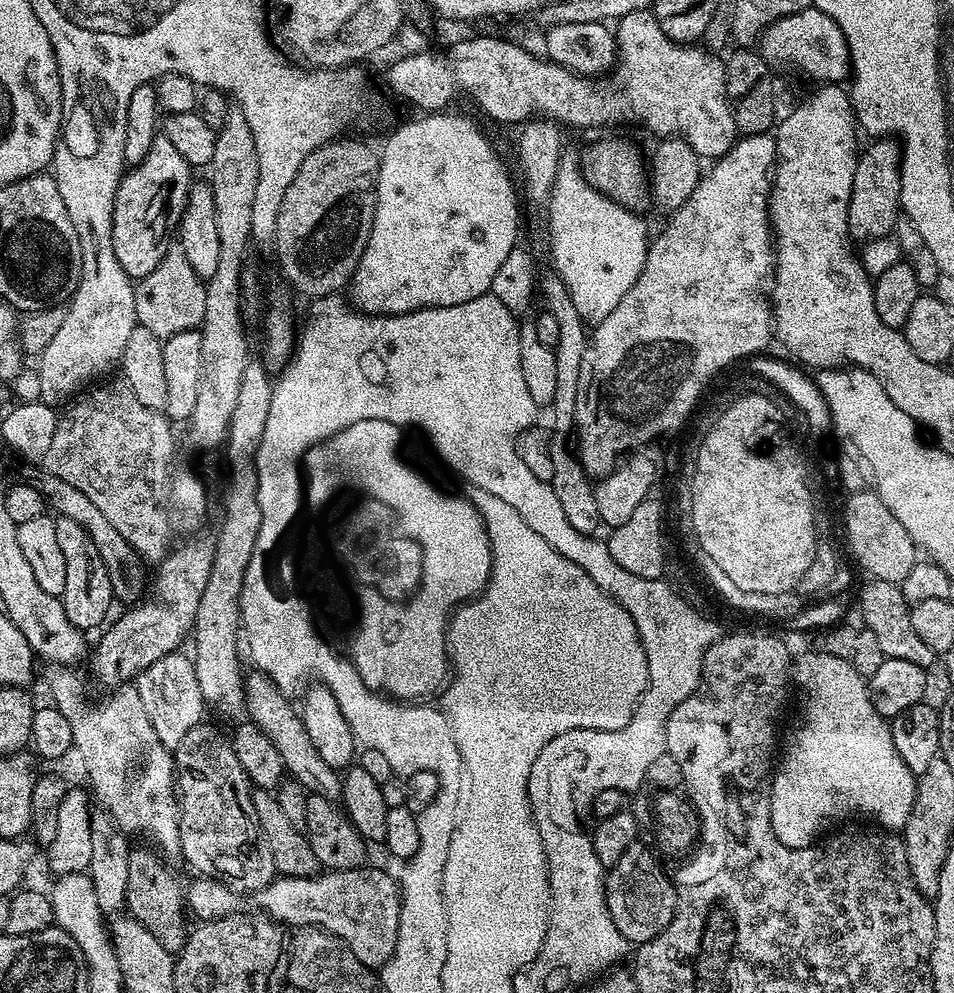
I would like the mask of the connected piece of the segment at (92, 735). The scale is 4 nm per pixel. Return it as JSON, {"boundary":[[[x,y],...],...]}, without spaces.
{"boundary":[[[131,683],[121,684],[109,696],[112,697],[102,701],[97,708],[92,708],[81,716],[71,717],[74,752],[75,755],[80,755],[80,760],[84,763],[84,772],[92,783],[91,795],[95,803],[118,825],[121,832],[132,838],[149,836],[153,840],[151,843],[165,857],[179,857],[180,801],[173,753],[166,746],[162,746],[158,734],[154,734],[154,726],[150,726],[150,718],[146,715],[146,706],[142,706],[142,698],[138,698]]]}

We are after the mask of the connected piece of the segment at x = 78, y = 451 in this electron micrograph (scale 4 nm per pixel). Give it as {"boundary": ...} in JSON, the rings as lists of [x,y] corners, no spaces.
{"boundary":[[[103,384],[96,386],[101,388],[93,387],[85,391],[63,409],[65,412],[57,419],[54,439],[50,441],[50,450],[46,450],[42,464],[50,474],[62,478],[62,482],[70,482],[70,486],[82,490],[82,494],[86,494],[86,498],[90,498],[90,502],[94,502],[94,506],[98,506],[98,510],[106,514],[106,518],[116,527],[118,534],[122,534],[122,538],[126,538],[126,542],[134,546],[141,561],[159,562],[170,551],[169,513],[166,508],[164,513],[160,499],[165,499],[166,485],[170,480],[168,463],[172,460],[173,425],[163,411],[142,406],[142,402],[134,398],[134,390],[130,390],[128,384]]]}

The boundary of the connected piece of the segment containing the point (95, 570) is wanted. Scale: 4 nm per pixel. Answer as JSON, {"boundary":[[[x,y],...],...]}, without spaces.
{"boundary":[[[56,516],[55,521],[58,530],[58,546],[66,561],[66,590],[62,597],[66,618],[75,628],[89,630],[88,628],[97,627],[96,629],[99,629],[109,619],[108,611],[111,610],[112,604],[114,605],[110,574],[106,574],[102,554],[98,554],[90,534],[86,534],[86,530],[82,530],[82,526],[74,522],[74,518]]]}

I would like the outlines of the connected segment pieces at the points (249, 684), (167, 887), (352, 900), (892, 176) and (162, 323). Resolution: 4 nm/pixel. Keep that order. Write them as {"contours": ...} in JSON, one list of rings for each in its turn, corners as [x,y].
{"contours":[[[[259,670],[253,671],[253,673],[253,676],[249,675],[244,681],[244,707],[247,719],[251,723],[257,724],[262,730],[262,734],[266,734],[266,738],[270,738],[270,742],[274,742],[274,750],[278,750],[278,754],[282,754],[284,771],[291,779],[299,782],[311,795],[321,796],[333,802],[339,801],[341,799],[340,791],[344,785],[341,773],[335,768],[326,766],[322,754],[318,754],[314,742],[310,742],[310,734],[306,734],[304,718],[298,711],[297,705],[296,708],[292,705],[293,701],[285,696],[284,690],[278,687],[270,676],[265,676]]],[[[133,847],[128,853],[130,874],[126,878],[126,912],[138,922],[142,922],[142,926],[146,926],[146,930],[150,930],[150,934],[154,934],[154,938],[158,938],[158,942],[168,952],[176,954],[184,947],[186,939],[186,908],[182,901],[182,884],[180,888],[175,874],[163,864],[165,861],[161,853],[148,848]]],[[[380,868],[321,871],[314,876],[281,876],[255,893],[261,913],[292,930],[322,928],[336,936],[367,968],[379,970],[394,954],[398,942],[400,885],[395,875]]],[[[876,138],[868,149],[861,151],[854,166],[854,186],[850,190],[848,207],[848,235],[853,241],[867,242],[887,237],[895,229],[896,220],[902,216],[900,207],[900,157],[902,148],[895,139]]],[[[178,246],[169,247],[167,254],[143,276],[135,285],[134,306],[137,325],[150,334],[167,338],[182,334],[191,328],[199,329],[206,314],[206,284],[186,259],[186,254]]]]}

